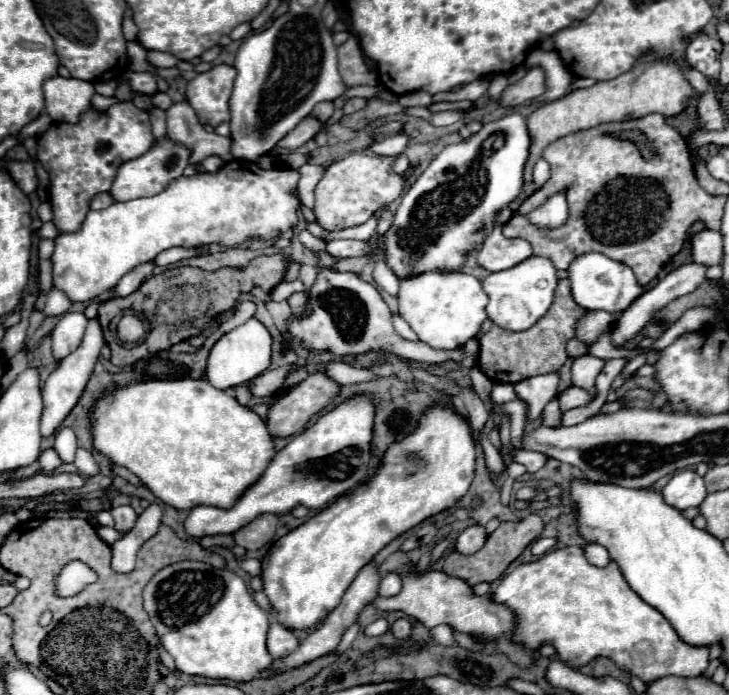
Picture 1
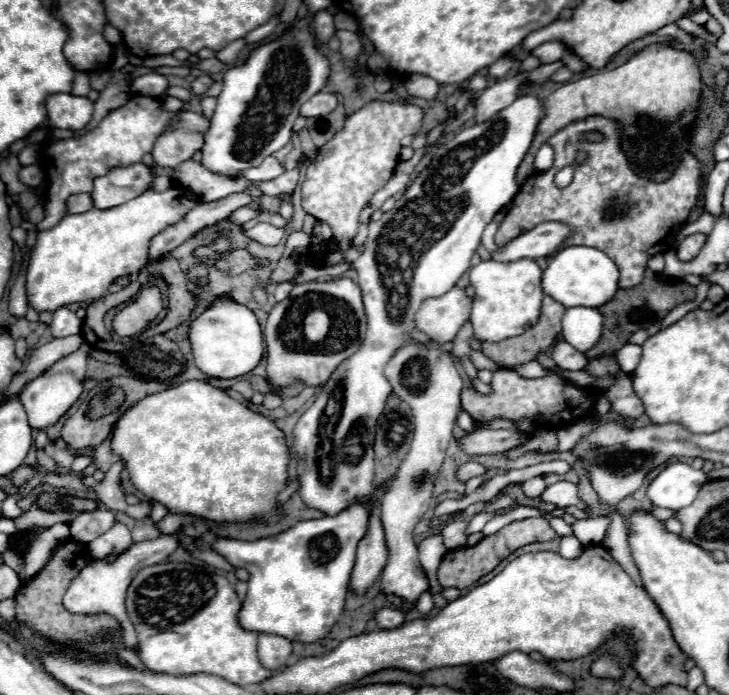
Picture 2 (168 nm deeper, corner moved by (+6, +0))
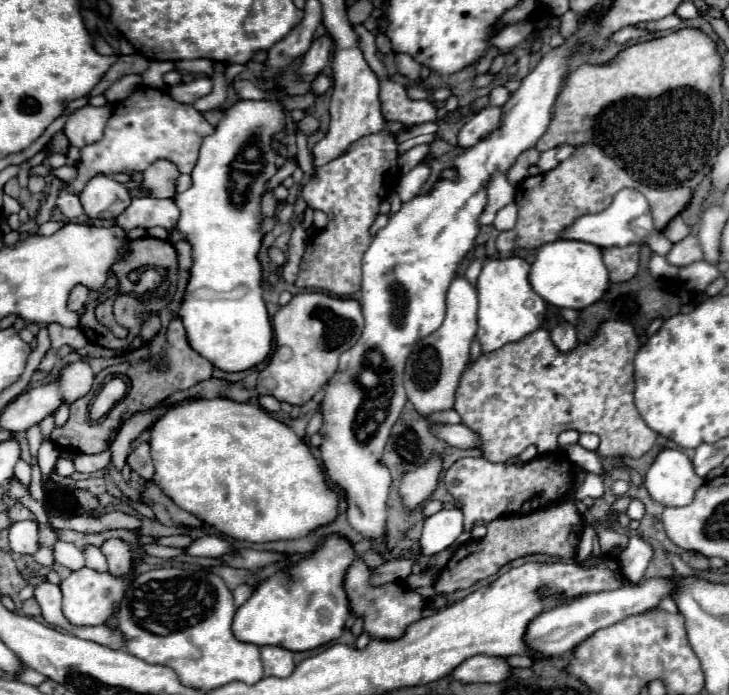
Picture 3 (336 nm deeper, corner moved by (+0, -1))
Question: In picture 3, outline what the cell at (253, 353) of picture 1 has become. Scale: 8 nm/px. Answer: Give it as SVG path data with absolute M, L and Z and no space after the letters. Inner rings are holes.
M268 92L266 98L260 100L238 98L230 108L222 110L216 132L202 142L200 158L192 172L192 186L186 192L174 196L182 212L176 230L186 234L194 256L194 266L190 268L192 278L186 288L180 316L186 328L188 344L194 348L194 352L224 372L250 370L258 366L272 348L272 324L262 300L262 272L256 260L256 252L262 240L262 234L258 232L262 190L266 180L276 174L276 152L270 146L270 140L286 130L286 118L288 110L282 102L276 100L274 92Z

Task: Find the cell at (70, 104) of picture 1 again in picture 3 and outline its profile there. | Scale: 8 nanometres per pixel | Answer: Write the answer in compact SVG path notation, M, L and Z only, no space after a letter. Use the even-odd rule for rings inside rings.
M86 104L86 106L74 110L66 118L66 126L64 126L64 132L70 140L70 144L82 148L86 144L92 144L94 140L100 140L110 116L112 116L110 104L100 106L100 108Z

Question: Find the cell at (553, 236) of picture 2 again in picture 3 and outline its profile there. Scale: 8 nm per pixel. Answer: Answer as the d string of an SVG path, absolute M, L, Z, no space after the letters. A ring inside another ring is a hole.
M634 188L620 190L606 210L602 210L598 214L584 214L578 220L574 220L570 226L564 228L560 238L562 240L590 242L590 244L600 246L600 248L628 246L628 244L634 244L634 242L642 242L642 244L650 246L654 254L660 254L660 256L666 256L672 250L672 242L664 234L654 230L654 222L652 222L652 214L650 214L646 198Z

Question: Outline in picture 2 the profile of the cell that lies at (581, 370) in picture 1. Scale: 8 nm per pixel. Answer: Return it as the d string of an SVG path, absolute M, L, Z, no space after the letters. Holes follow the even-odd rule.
M564 339L562 341L556 341L550 349L552 353L552 359L554 363L564 369L564 371L580 371L582 367L586 367L588 359L584 357L584 353L580 353L578 349L574 349L570 343L566 343Z

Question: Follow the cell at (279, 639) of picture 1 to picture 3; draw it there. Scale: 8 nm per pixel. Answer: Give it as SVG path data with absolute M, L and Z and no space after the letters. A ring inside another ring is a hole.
M262 646L262 664L264 664L264 676L290 676L294 670L292 652L282 646Z

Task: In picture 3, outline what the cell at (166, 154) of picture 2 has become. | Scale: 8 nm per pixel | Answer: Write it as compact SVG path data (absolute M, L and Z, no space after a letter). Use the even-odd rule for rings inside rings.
M160 158L144 172L142 188L158 198L174 198L178 176L180 176L178 166L170 160Z

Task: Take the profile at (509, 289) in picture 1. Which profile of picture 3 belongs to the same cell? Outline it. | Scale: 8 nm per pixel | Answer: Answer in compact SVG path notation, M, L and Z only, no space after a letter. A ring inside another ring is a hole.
M484 248L474 250L474 258L482 262L478 276L478 332L476 338L482 346L482 354L490 354L508 342L516 342L526 334L538 330L544 322L546 302L532 290L528 274L530 264L524 258L488 258Z

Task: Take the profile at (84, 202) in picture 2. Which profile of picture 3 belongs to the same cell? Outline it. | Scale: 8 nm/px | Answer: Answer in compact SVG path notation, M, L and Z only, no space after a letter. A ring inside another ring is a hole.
M62 190L62 192L58 194L56 206L60 208L60 212L62 212L66 218L78 218L78 216L84 214L80 198L78 198L76 194L68 194L66 190Z

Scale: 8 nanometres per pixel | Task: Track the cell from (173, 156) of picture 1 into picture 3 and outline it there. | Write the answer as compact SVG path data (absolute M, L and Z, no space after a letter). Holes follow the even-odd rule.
M100 174L86 184L86 188L80 192L80 200L90 218L112 220L130 206L132 194L122 182Z

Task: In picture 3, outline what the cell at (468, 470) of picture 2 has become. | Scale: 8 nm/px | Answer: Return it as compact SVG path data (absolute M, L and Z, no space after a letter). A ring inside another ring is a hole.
M562 450L542 454L522 466L490 464L486 458L460 458L446 470L444 484L448 486L448 492L460 502L460 508L464 512L466 530L458 538L458 544L462 544L472 538L472 530L478 518L488 518L490 522L500 516L500 504L504 504L504 514L510 516L528 514L562 500L572 486L572 462Z

